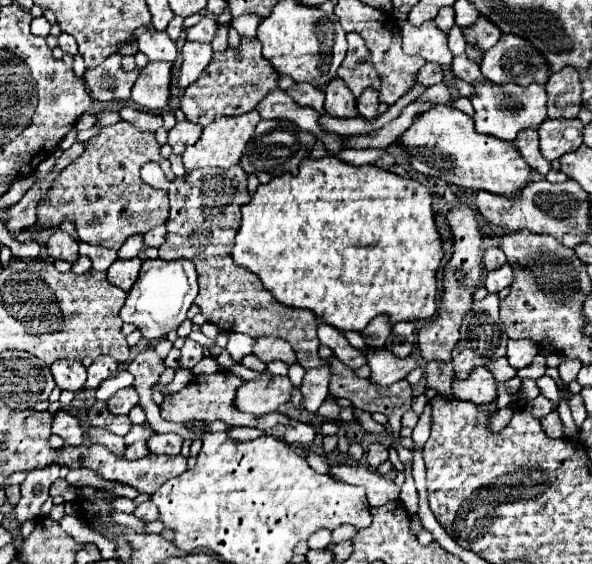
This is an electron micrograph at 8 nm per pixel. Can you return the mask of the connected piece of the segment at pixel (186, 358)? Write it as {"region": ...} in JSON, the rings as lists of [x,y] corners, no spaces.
{"region":[[[187,338],[185,344],[183,344],[183,348],[181,348],[179,366],[181,366],[181,368],[193,368],[201,358],[203,358],[203,346]]]}

